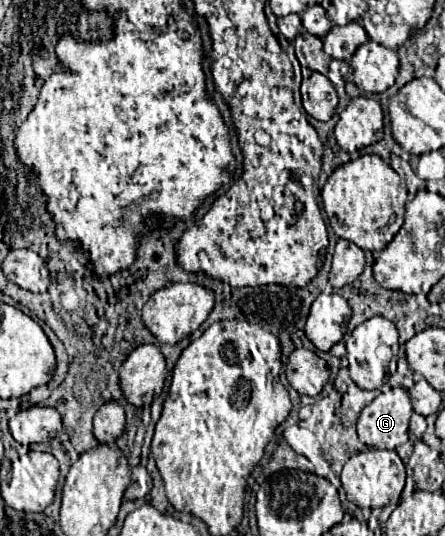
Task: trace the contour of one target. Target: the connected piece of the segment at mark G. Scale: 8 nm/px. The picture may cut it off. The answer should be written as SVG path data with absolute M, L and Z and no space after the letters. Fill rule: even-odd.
M404 388L382 390L358 418L358 438L372 448L394 450L408 442L408 420L414 414Z

